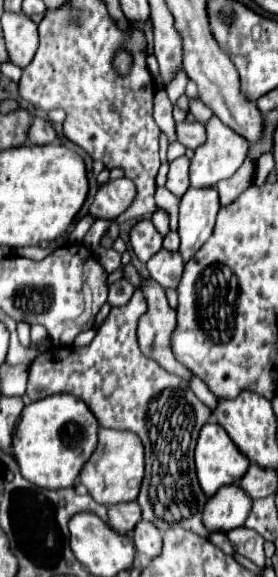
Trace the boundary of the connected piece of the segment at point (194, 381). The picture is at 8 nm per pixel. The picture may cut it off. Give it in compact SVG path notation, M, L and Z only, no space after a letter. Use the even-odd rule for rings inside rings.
M193 375L193 377L187 381L187 385L189 385L189 389L197 395L197 399L199 399L199 401L203 401L207 407L211 407L211 409L213 409L215 401L217 401L217 397L209 391L209 387L207 387L199 377L195 377L195 375Z

